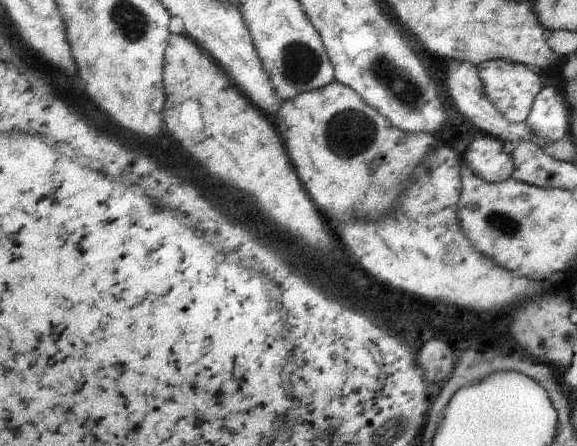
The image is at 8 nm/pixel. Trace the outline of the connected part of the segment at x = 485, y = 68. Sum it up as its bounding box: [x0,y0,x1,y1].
[476,59,545,124]

